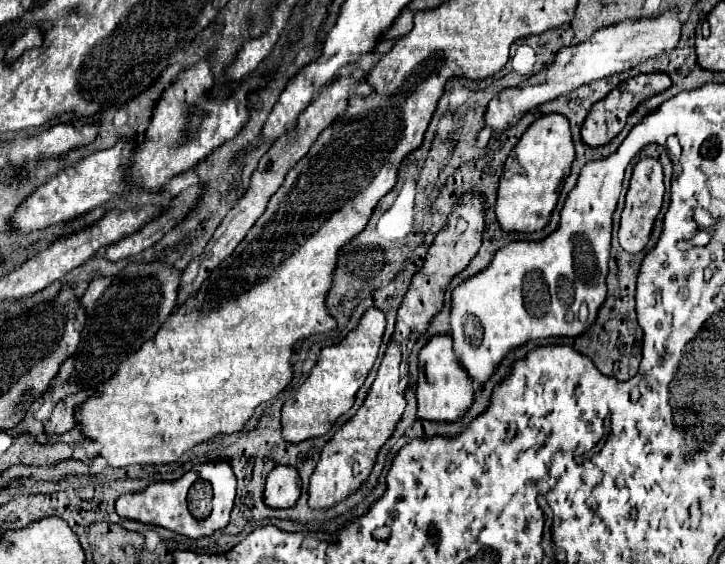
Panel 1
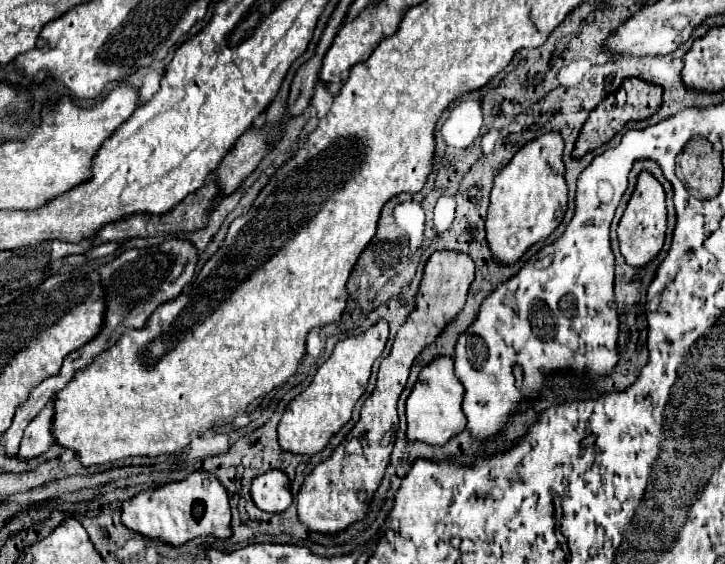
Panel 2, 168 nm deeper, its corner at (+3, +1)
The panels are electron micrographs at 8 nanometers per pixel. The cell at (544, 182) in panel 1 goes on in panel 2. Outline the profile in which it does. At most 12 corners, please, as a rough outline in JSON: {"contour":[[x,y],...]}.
{"contour":[[544,133],[496,175],[494,261],[518,261],[560,225],[562,135]]}

